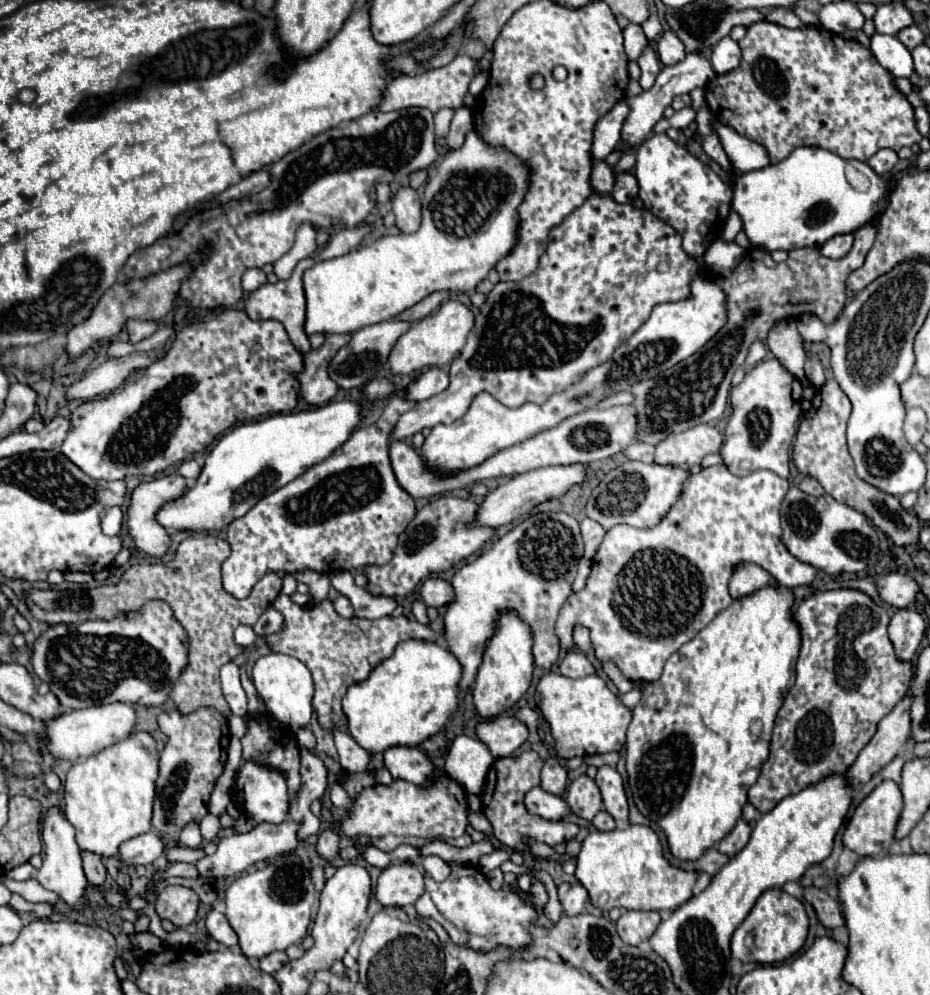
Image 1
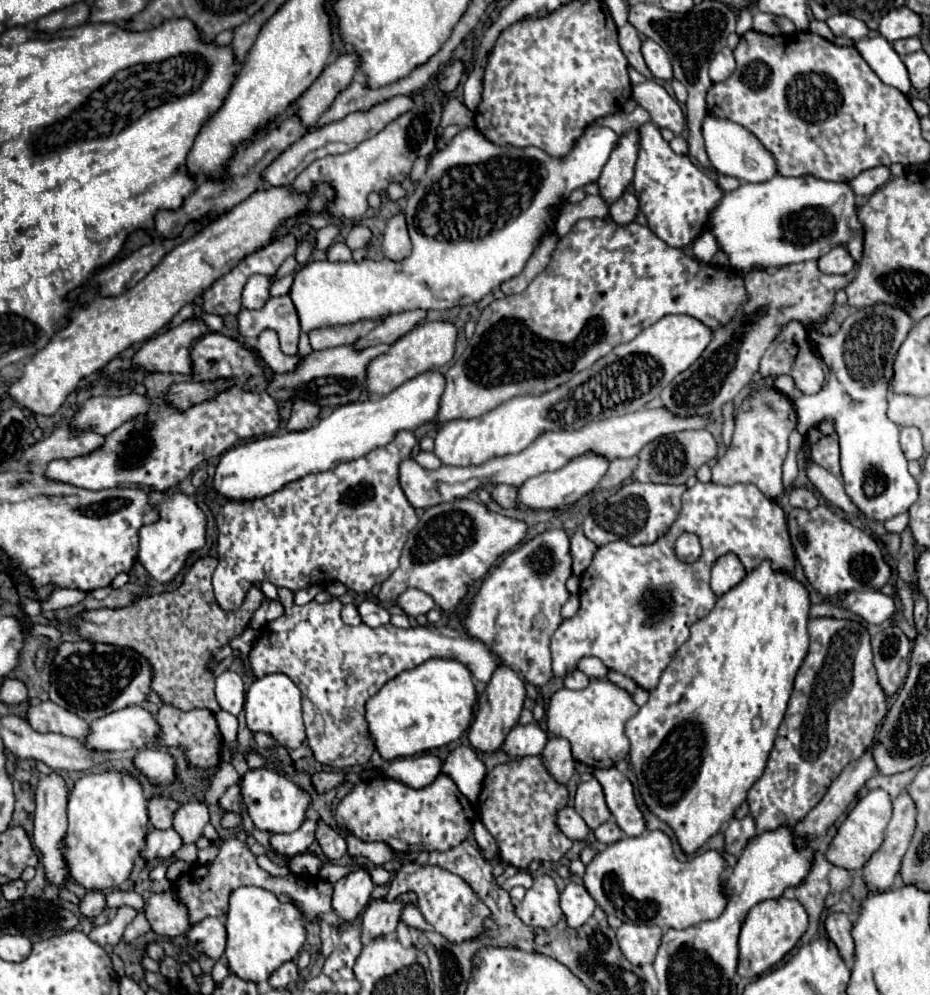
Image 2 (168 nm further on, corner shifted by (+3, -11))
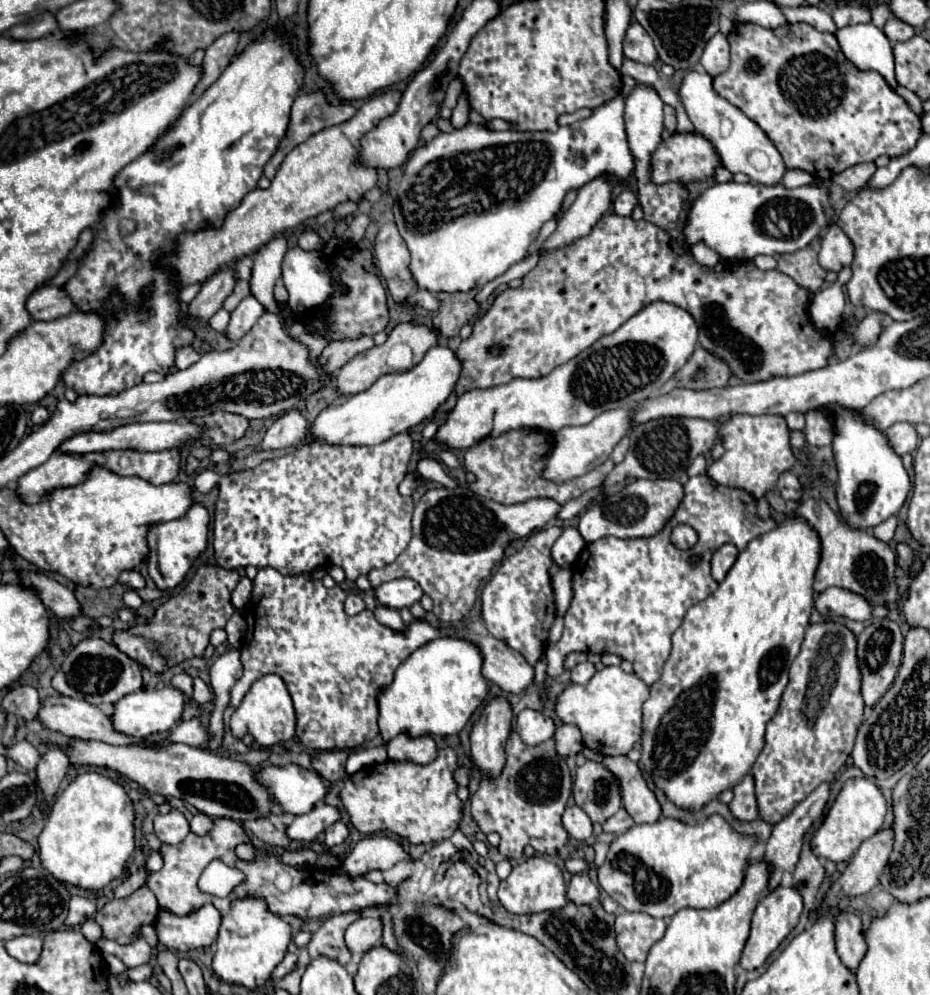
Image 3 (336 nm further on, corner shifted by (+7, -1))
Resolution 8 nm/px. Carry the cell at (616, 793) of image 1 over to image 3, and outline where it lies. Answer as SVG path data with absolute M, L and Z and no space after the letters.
M604 756L604 766L624 782L624 808L632 816L636 824L652 824L662 816L662 808L654 796L654 792L648 788L640 768L636 762L632 762L628 756Z

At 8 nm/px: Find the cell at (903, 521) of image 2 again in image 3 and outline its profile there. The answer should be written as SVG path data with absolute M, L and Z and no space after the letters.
M892 516L892 518L888 518L886 522L882 522L880 526L876 526L876 528L872 530L872 534L874 534L878 540L882 540L882 542L890 542L892 536L894 536L896 524L898 524L898 518Z

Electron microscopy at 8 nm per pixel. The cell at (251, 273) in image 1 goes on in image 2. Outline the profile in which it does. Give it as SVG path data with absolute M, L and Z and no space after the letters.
M254 274L254 276L246 282L246 286L244 286L242 306L244 306L244 308L260 308L260 306L264 306L264 302L270 298L268 288L270 288L268 276Z

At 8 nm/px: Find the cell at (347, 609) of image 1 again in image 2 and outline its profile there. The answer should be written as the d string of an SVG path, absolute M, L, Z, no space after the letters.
M346 604L346 606L342 608L342 620L344 620L346 624L350 624L350 626L358 626L358 624L362 622L362 618L360 618L360 614L356 612L356 606L354 606L354 604Z

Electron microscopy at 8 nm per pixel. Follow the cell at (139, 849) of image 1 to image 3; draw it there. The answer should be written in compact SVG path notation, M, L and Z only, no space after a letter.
M172 808L168 814L158 814L154 818L154 834L158 836L160 842L180 844L188 832L190 832L190 826L186 816L176 808Z

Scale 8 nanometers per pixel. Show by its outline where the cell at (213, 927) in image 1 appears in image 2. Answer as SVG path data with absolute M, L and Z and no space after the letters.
M204 918L188 930L188 938L200 952L212 960L220 960L226 950L226 928L220 918Z

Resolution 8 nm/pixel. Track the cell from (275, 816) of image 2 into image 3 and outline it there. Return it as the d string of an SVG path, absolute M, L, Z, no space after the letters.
M266 766L258 772L258 782L264 782L272 790L272 798L290 814L306 814L316 802L324 800L330 786L324 784L322 776L302 766Z

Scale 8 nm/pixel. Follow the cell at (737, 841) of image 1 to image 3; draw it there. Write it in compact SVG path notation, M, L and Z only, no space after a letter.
M746 774L736 786L732 786L732 802L728 804L732 814L738 818L738 820L756 820L758 814L758 804L756 804L756 794L754 794L754 778L752 774Z

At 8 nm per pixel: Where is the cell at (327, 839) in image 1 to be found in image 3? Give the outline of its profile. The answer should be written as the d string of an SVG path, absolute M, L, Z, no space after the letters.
M336 822L326 830L326 846L336 846L342 844L348 838L348 826L344 822Z

